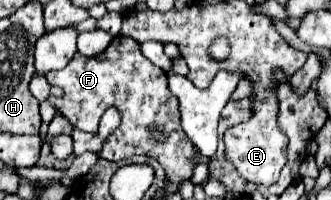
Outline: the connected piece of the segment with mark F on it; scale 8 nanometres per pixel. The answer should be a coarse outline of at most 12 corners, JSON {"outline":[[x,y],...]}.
{"outline":[[116,36],[46,78],[48,102],[96,134],[122,124],[98,154],[156,158],[170,182],[192,176],[166,72]]}

